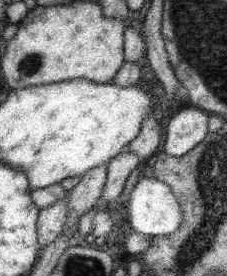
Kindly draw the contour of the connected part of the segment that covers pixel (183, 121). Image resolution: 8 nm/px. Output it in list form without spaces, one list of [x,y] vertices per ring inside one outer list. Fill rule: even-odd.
[[[185,105],[172,117],[167,126],[164,151],[181,157],[193,151],[207,137],[207,112]]]

